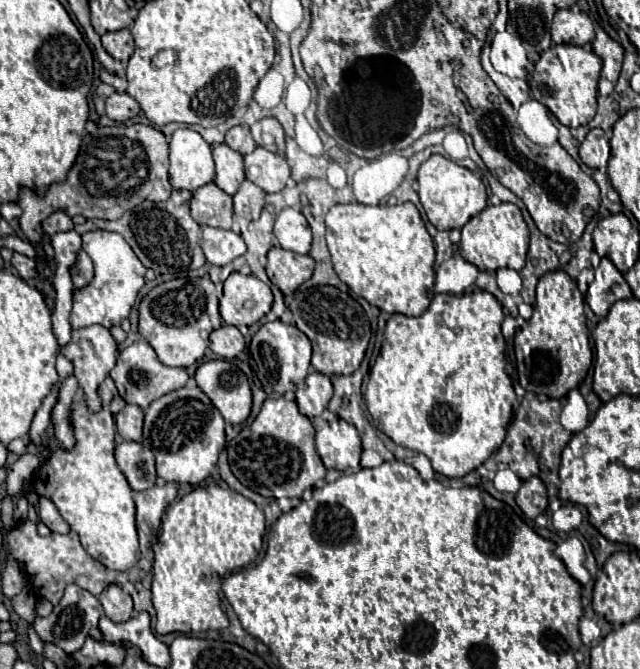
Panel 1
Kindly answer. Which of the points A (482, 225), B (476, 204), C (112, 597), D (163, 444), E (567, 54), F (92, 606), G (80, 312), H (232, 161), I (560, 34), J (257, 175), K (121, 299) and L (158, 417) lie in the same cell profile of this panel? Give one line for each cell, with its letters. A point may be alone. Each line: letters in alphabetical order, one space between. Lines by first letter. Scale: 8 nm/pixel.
A
B
C
D L
E
F
G K
H
I
J

